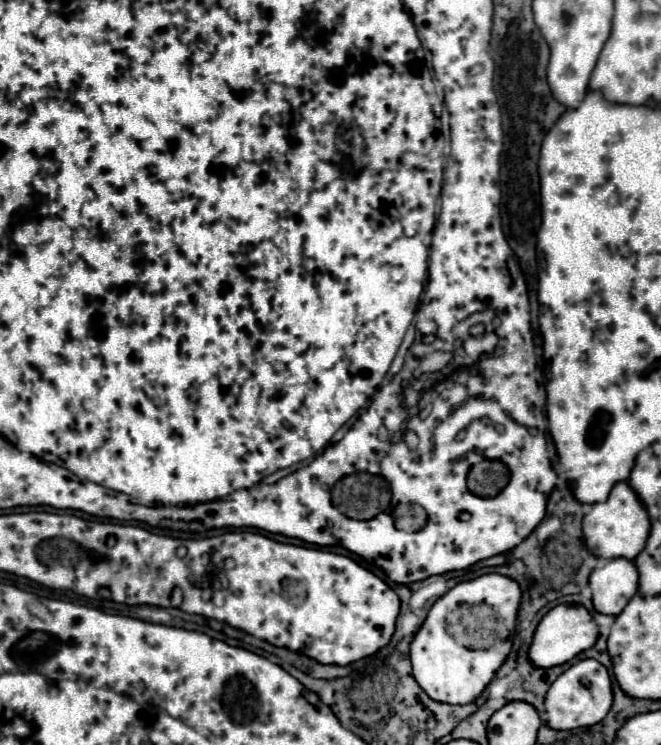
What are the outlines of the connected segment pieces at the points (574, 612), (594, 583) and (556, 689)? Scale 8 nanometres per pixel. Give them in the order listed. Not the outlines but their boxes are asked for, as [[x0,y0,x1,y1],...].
[[529,605,599,667],[589,559,639,615],[545,659,613,729]]

